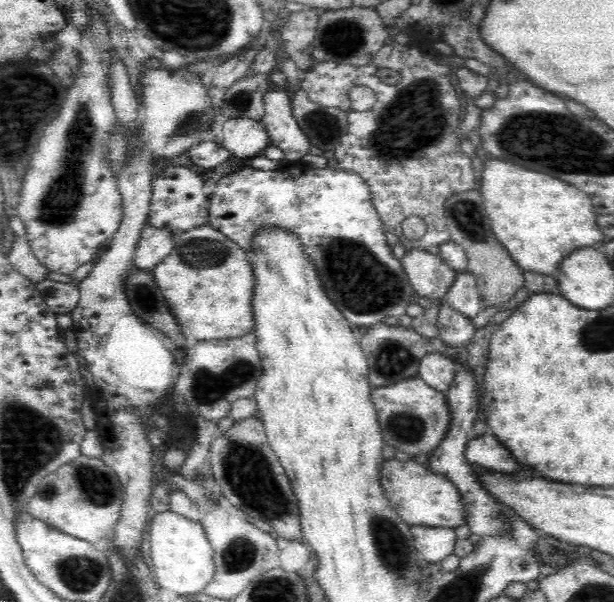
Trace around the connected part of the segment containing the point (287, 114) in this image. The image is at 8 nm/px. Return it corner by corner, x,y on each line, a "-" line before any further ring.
274,86
267,91
263,98
264,117
261,122
268,132
270,144
283,150
283,154
285,154
284,159
293,164
295,159
302,159
305,155
309,154
313,146
311,146
311,141
307,140
305,133
299,128
297,120
293,118
290,97
289,88
283,89

